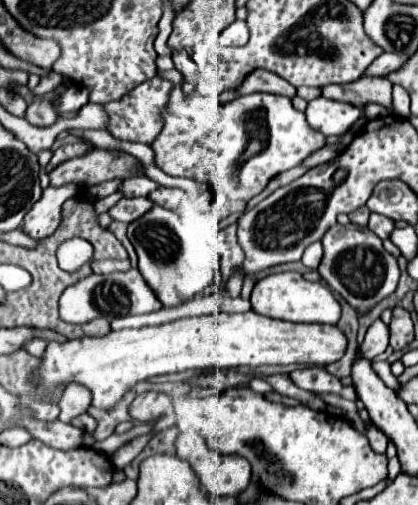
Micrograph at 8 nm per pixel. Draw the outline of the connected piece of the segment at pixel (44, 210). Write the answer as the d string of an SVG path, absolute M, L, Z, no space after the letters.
M73 182L63 184L59 188L49 186L47 190L43 190L41 200L23 218L25 234L29 234L31 238L45 238L45 236L53 234L55 228L61 222L61 206L63 206L63 202L77 196L79 190L81 188L77 184L73 184Z

